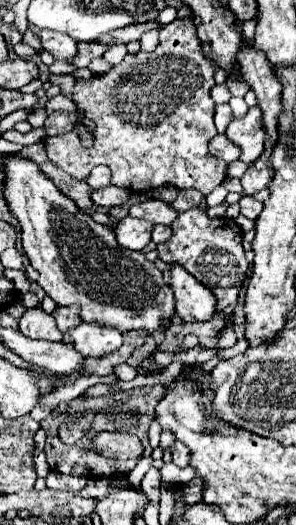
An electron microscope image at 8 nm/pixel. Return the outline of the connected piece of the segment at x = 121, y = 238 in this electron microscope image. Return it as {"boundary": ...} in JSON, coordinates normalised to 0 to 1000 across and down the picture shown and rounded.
{"boundary":[[[426,411],[419,419],[405,419],[405,427],[392,430],[392,457],[412,472],[432,476],[480,476],[514,450],[520,427],[507,423],[480,423],[473,415],[439,415]]]}

